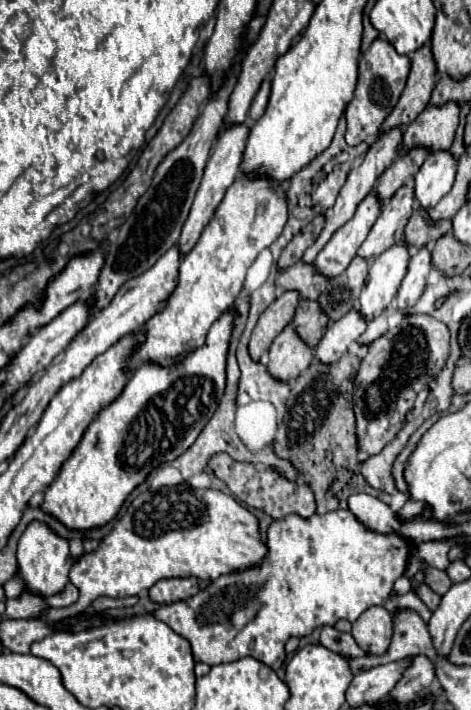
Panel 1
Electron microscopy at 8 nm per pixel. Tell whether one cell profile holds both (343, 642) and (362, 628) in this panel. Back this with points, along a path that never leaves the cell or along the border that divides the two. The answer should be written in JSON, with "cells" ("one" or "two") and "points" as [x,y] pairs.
{"cells":"two","points":[[351,632],[352,636],[355,638],[356,644],[359,645],[359,647],[365,653],[368,653],[368,657]]}

